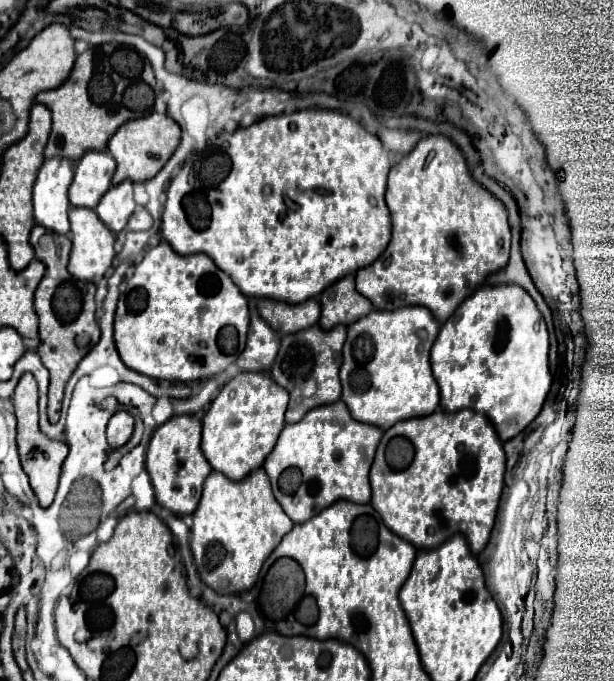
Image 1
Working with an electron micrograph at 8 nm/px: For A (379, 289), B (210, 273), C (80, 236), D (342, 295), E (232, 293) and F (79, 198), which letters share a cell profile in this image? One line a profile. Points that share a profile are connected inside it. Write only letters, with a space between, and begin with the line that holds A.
A
B E
C
D
F

